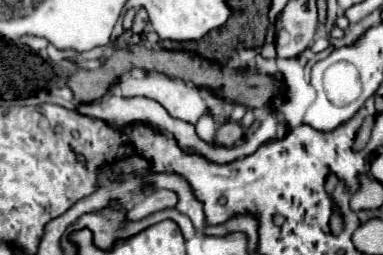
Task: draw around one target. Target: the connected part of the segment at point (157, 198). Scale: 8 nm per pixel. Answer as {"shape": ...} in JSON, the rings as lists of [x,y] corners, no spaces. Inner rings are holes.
{"shape":[[[156,190],[154,194],[146,196],[142,200],[142,204],[134,206],[130,212],[128,212],[128,218],[132,220],[140,220],[156,210],[164,210],[164,208],[174,208],[178,204],[178,194],[172,192],[172,190]]]}

